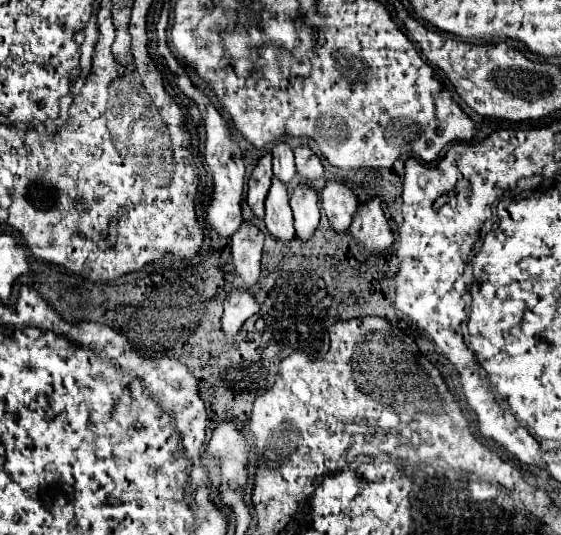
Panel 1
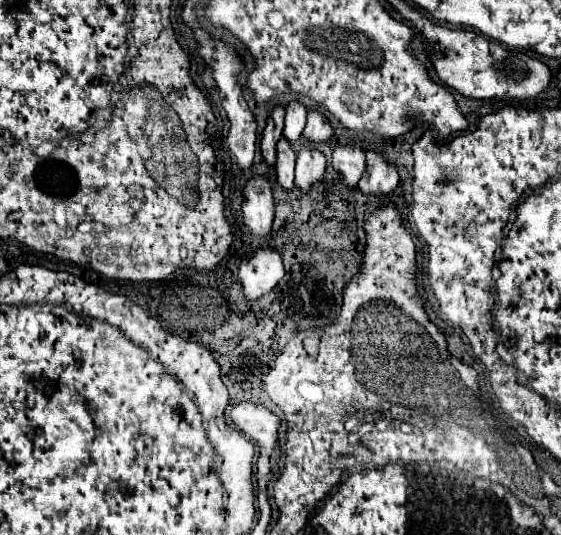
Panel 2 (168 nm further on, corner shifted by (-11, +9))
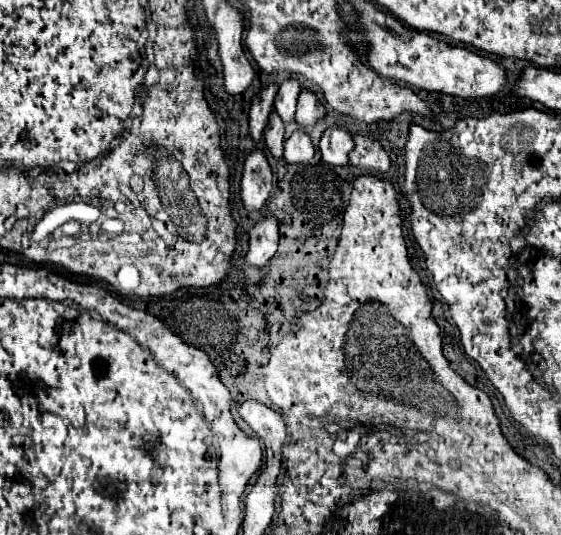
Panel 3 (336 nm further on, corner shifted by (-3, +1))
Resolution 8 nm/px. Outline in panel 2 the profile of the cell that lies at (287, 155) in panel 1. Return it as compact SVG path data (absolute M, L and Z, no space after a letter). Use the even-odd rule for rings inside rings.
M293 100L287 104L287 114L285 114L285 130L283 130L283 136L295 144L301 140L301 132L305 128L305 116L307 116L307 108Z

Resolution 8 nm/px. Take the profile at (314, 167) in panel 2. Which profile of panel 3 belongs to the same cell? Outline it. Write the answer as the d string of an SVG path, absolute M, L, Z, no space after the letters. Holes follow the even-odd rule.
M303 130L293 132L291 138L285 140L285 160L287 164L295 166L295 164L309 164L315 156L315 148L309 140L309 134L305 134Z

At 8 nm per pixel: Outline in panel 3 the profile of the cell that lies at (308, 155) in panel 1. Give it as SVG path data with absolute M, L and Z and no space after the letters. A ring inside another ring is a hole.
M303 90L299 94L297 114L295 114L295 122L299 124L299 128L311 130L323 118L325 118L325 108L319 104L315 94L311 94L309 90Z

